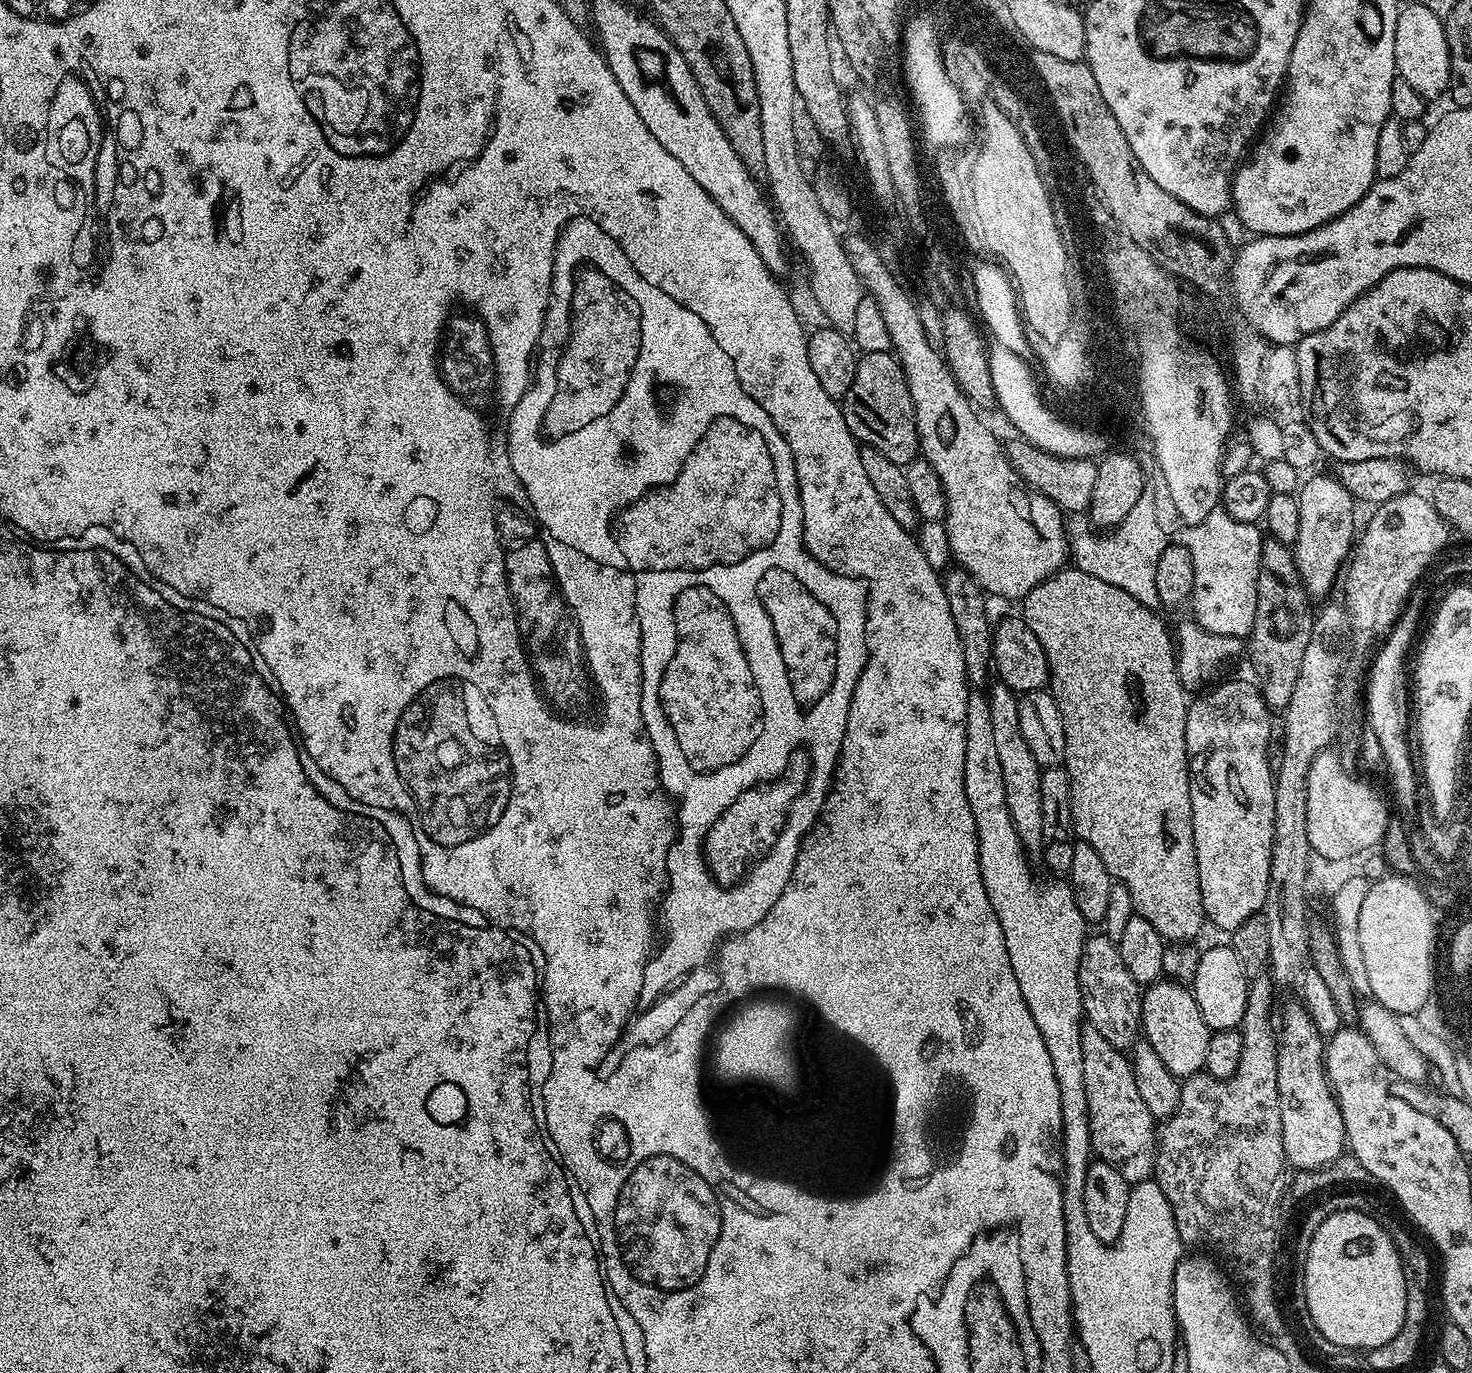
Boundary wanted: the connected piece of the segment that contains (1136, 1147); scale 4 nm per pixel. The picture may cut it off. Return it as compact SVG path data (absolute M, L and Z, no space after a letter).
M1089 1022L1085 1023L1081 1030L1081 1044L1090 1134L1092 1140L1100 1140L1100 1144L1104 1144L1104 1152L1099 1159L1114 1166L1114 1170L1118 1170L1118 1174L1122 1174L1122 1178L1126 1178L1129 1185L1139 1184L1140 1181L1149 1179L1154 1172L1158 1121L1152 1117L1150 1110L1146 1110L1146 1102L1142 1102L1138 1094L1138 1082L1134 1082L1134 1070L1129 1057L1108 1042L1101 1031Z

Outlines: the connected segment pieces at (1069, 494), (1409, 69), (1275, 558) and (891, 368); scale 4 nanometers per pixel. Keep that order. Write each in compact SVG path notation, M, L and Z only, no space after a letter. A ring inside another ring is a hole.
M1023 438L1010 441L1006 444L1008 461L1014 466L1021 480L1033 492L1050 498L1060 507L1061 512L1067 514L1072 511L1088 512L1094 498L1094 482L1098 479L1096 464L1091 459L1078 457L1060 457L1054 453L1044 452L1038 446Z
M1408 2L1401 7L1394 30L1394 58L1399 79L1410 82L1418 94L1431 98L1449 91L1452 71L1444 21L1426 10L1426 6L1414 6Z
M1265 539L1260 551L1254 626L1246 640L1246 656L1252 659L1255 679L1269 709L1283 710L1290 702L1290 694L1294 694L1294 682L1298 682L1298 670L1302 670L1302 654L1306 654L1312 633L1314 616L1311 611L1308 613L1308 603L1310 597L1296 569L1291 547Z
M891 351L865 352L857 359L854 382L842 401L842 407L847 428L859 443L885 454L900 467L917 457L919 440L913 399L900 362Z

